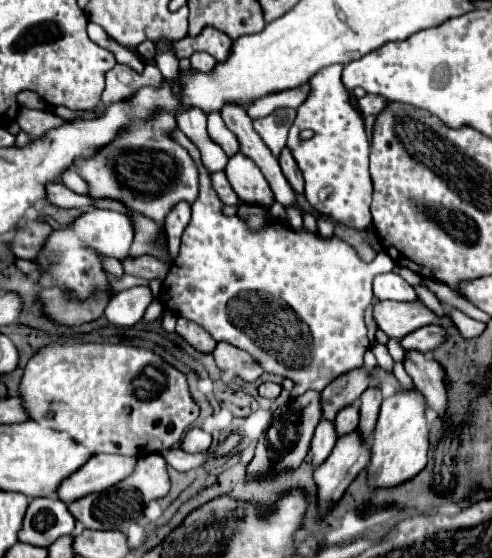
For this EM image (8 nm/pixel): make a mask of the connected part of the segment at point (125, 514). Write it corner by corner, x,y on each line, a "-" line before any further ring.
149,454
149,456
141,456
137,460
135,472
131,472
131,476
127,476
125,480
121,480
119,484
115,484
103,492
89,494
81,500
71,502
69,512
75,516
75,520
79,520
89,530
121,530
127,526
127,522
141,518
147,502
163,498
163,496
167,496
167,492
169,492
167,462
159,454

